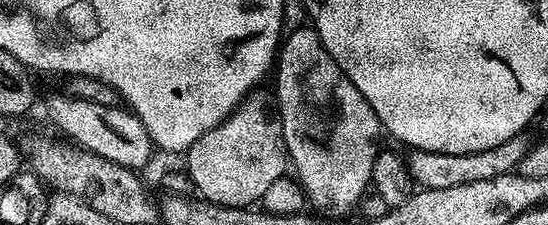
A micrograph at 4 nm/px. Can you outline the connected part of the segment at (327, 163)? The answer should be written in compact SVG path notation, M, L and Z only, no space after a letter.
M305 27L306 29L294 29L285 34L284 40L281 42L276 58L276 74L278 73L278 117L280 122L280 132L282 134L282 143L286 146L286 152L289 160L292 162L292 169L298 172L296 175L297 184L304 190L305 196L314 205L319 205L322 209L346 209L353 201L361 202L364 194L362 192L368 189L371 184L370 172L372 171L374 157L380 152L379 146L374 146L374 140L380 134L380 122L378 116L370 110L370 104L364 99L364 95L360 95L360 91L353 83L346 78L341 67L332 59L332 55L324 47L324 43L318 38L318 32L313 27Z

